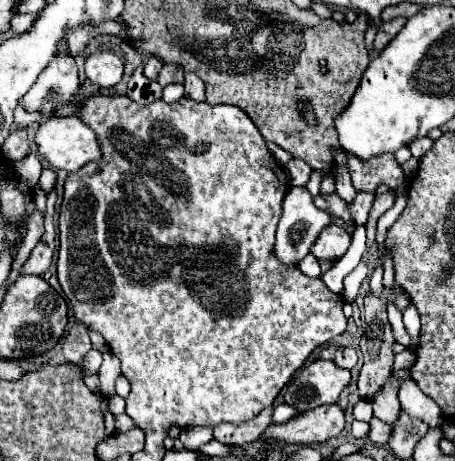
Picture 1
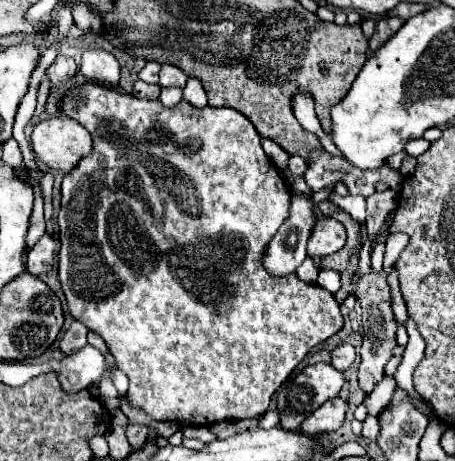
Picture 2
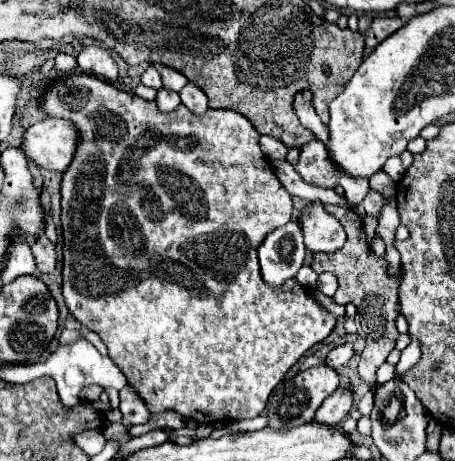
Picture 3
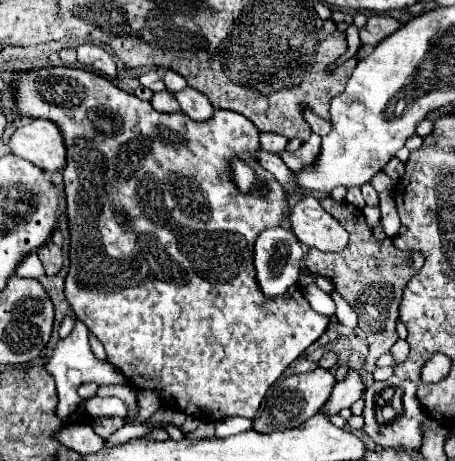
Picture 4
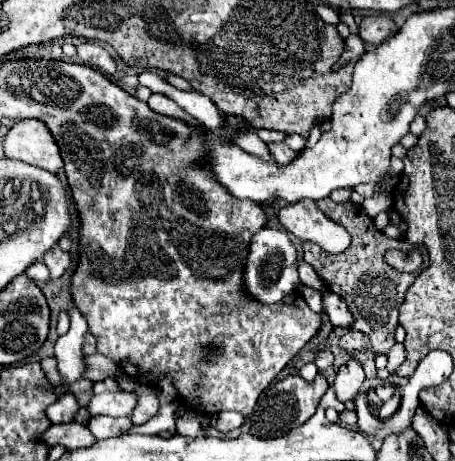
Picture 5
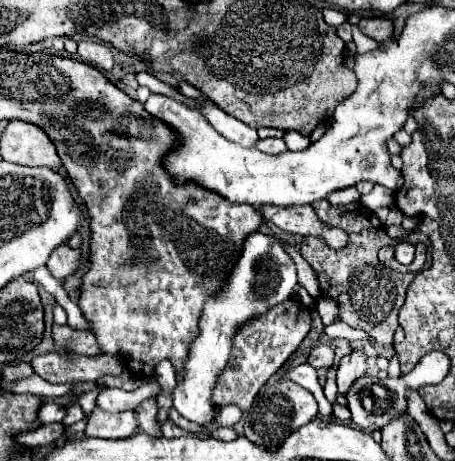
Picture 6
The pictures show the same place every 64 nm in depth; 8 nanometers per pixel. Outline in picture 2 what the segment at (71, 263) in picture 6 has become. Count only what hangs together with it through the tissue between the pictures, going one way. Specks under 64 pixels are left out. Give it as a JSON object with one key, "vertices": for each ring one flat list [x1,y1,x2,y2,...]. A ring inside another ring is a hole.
{"vertices":[[45,233,36,246,32,248,32,252,28,252,28,262,26,262,26,272,40,276,46,274,52,268,52,262,55,258,56,240,52,234]]}

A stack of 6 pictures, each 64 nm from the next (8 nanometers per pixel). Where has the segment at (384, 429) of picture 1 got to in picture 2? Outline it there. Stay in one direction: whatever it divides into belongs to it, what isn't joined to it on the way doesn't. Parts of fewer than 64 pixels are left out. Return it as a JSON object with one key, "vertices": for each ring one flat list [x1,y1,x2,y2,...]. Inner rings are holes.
{"vertices":[[368,416,368,418,364,420,362,436,364,436,364,438,370,438,372,442,378,440,378,436,380,436,380,422,378,422,376,416]]}

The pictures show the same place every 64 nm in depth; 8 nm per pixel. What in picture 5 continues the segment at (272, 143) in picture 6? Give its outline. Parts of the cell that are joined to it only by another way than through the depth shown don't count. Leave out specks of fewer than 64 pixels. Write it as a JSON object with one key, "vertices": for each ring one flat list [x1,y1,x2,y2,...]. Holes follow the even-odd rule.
{"vertices":[[280,142,280,144,268,144,268,148,270,148,274,160,278,160,278,162,284,164,284,166,290,164,290,162,294,162,294,160,300,156,300,152,290,150,290,148,286,146,286,142]]}

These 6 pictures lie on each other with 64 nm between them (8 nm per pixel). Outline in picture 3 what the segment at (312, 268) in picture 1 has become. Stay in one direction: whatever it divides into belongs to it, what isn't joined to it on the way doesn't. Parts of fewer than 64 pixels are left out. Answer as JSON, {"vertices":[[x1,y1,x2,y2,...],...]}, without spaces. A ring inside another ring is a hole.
{"vertices":[[302,266,296,280,304,286,304,288,316,288,318,282,318,274,312,270,312,266]]}

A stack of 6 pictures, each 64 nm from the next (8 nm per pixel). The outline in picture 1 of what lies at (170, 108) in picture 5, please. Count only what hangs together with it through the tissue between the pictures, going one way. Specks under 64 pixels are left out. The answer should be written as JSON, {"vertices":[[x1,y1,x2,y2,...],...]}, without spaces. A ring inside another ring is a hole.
{"vertices":[[174,82,174,84,168,84,166,88,164,88,164,94,162,94,162,100,164,102,176,102,176,100,180,100,184,96,184,84,178,84,178,82]]}

